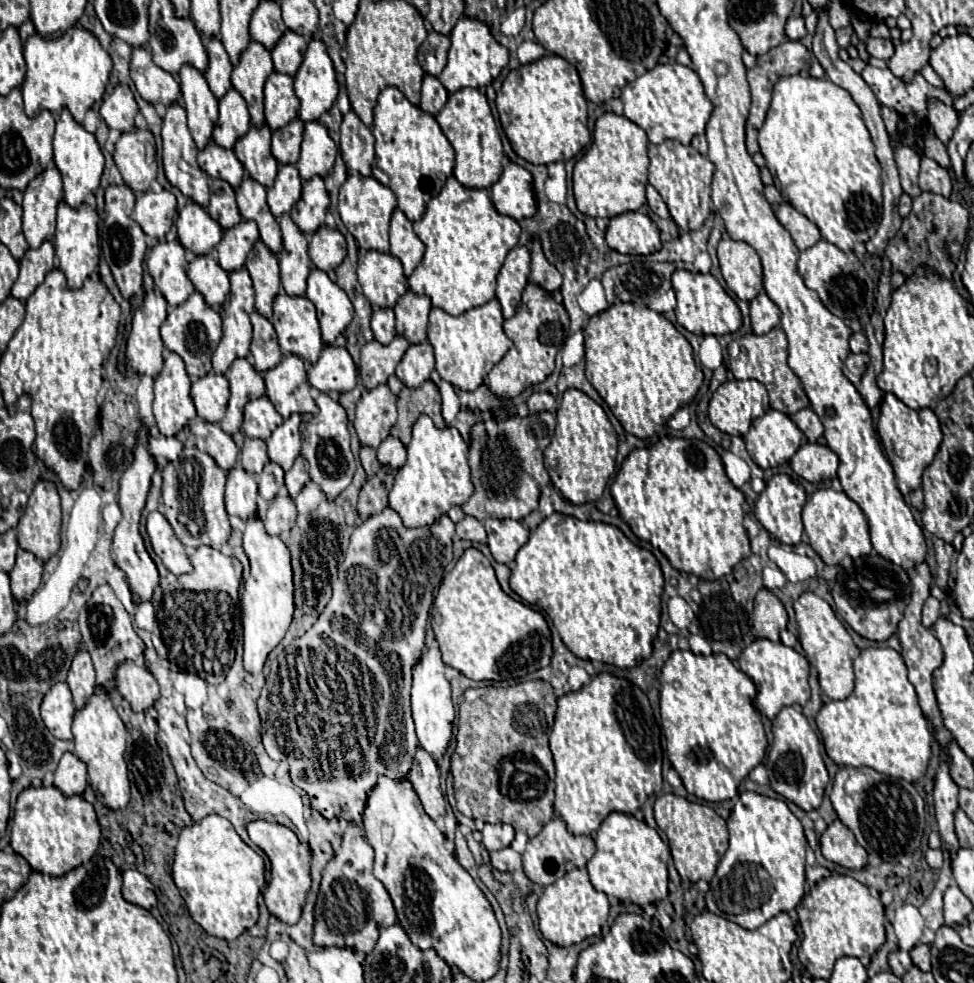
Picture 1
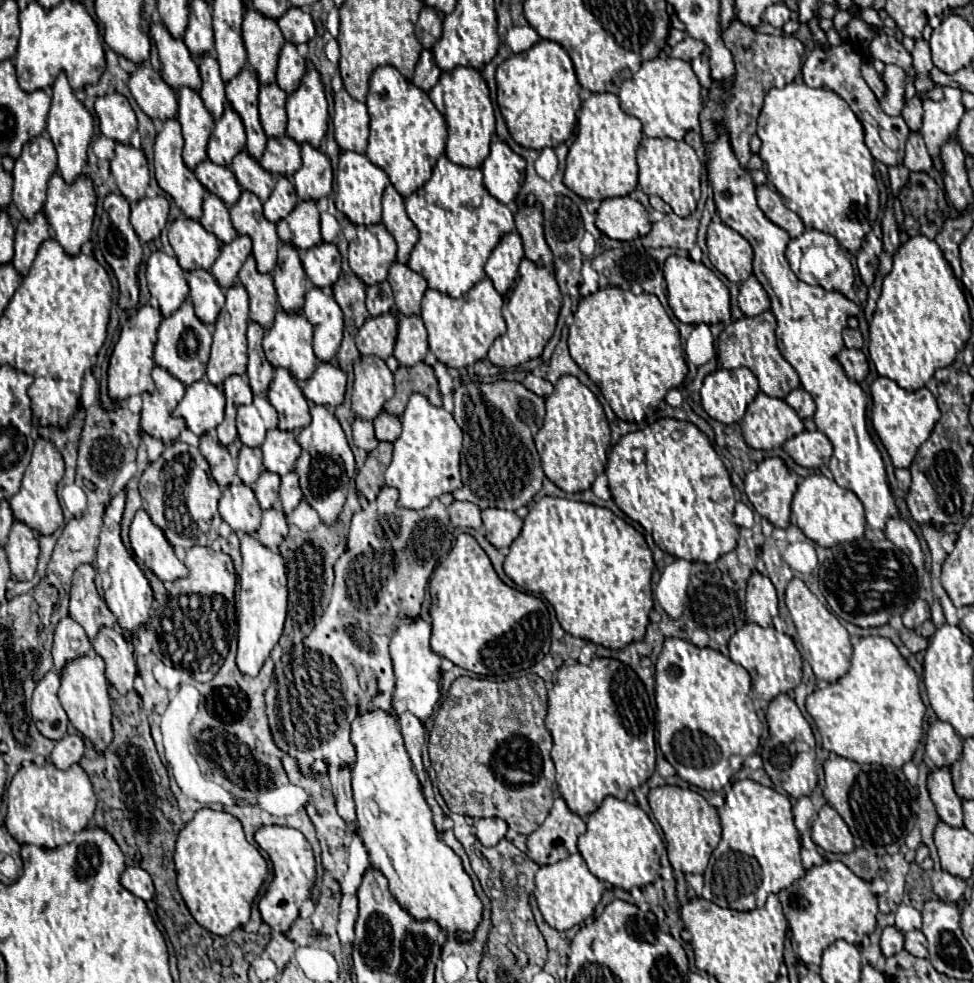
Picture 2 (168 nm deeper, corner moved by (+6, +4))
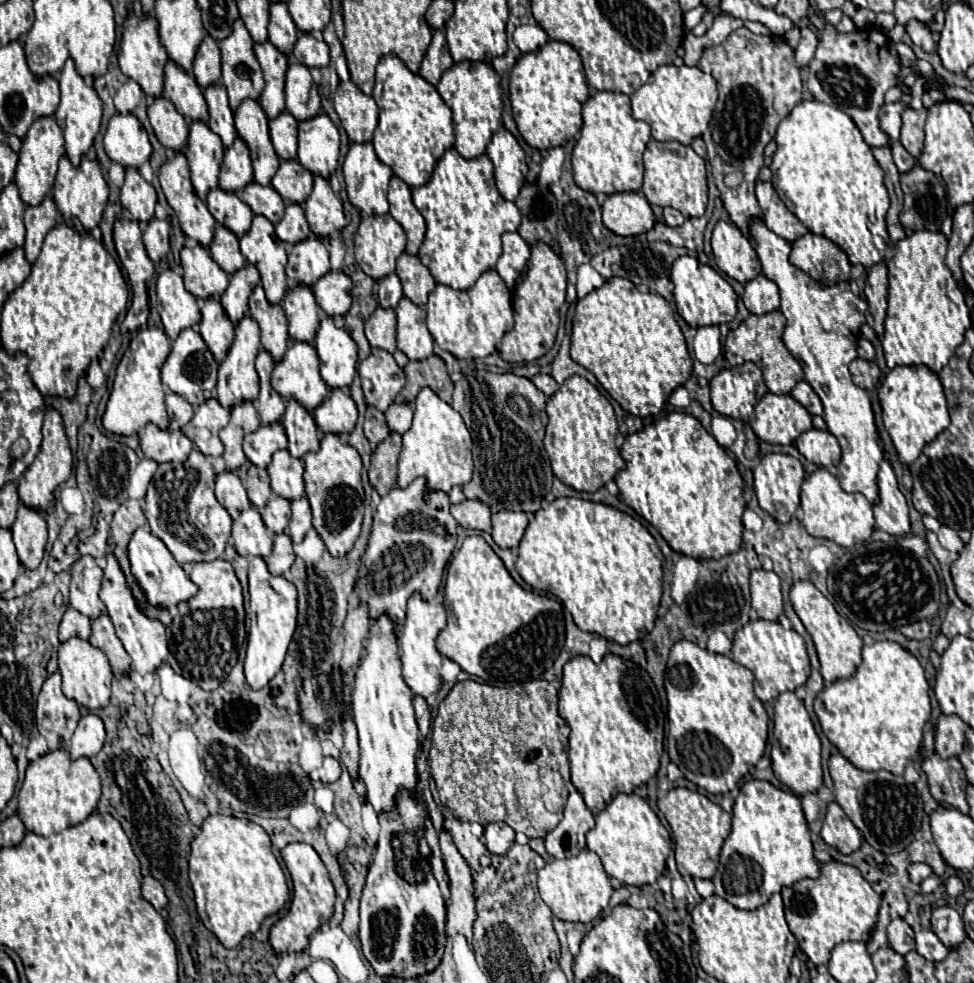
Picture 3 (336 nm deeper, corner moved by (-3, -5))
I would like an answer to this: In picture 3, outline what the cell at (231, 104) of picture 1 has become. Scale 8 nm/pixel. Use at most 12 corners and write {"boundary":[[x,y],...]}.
{"boundary":[[242,137],[224,149],[220,187],[240,191],[252,179]]}

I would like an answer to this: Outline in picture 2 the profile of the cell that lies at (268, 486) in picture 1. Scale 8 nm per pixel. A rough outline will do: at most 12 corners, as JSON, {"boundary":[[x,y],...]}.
{"boundary":[[265,470],[251,488],[263,510],[279,504],[279,476]]}

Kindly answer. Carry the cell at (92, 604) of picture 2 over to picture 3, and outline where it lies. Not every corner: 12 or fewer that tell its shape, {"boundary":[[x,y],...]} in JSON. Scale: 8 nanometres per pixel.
{"boundary":[[92,557],[72,567],[70,605],[98,619],[102,569]]}

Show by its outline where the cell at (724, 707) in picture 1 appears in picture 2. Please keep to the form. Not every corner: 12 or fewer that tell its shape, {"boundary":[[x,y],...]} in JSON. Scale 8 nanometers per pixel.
{"boundary":[[665,638],[661,752],[721,790],[757,750],[749,672]]}

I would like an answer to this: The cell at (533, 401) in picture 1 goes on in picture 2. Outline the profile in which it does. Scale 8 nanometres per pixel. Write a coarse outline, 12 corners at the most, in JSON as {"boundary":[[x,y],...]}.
{"boundary":[[527,374],[523,386],[549,396],[553,384],[543,376]]}

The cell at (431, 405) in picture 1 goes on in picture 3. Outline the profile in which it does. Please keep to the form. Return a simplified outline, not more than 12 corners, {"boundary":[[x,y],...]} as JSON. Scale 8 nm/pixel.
{"boundary":[[440,357],[410,361],[396,403],[412,403],[430,387],[452,403],[454,383]]}

